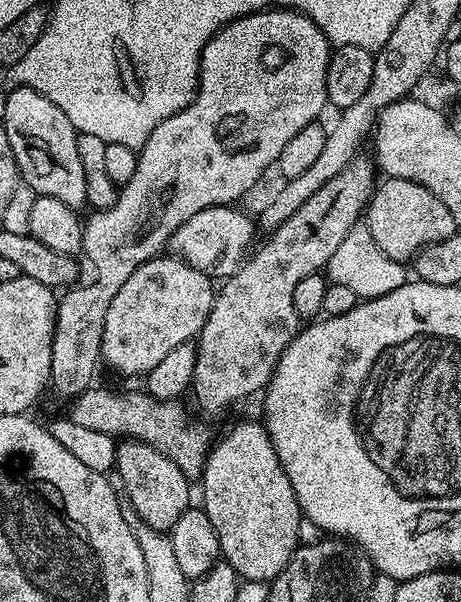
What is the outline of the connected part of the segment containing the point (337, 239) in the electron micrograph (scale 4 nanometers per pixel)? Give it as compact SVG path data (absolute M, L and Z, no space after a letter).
M356 157L341 169L331 181L313 193L288 220L272 230L266 237L267 244L256 246L253 254L239 266L237 273L222 280L215 292L213 309L197 336L197 365L193 380L195 403L207 413L215 413L235 403L238 399L258 396L271 382L279 358L301 330L297 309L293 309L293 288L305 277L322 272L337 253L341 241L350 236L352 229L366 212L367 203L377 186L377 168L370 158Z

